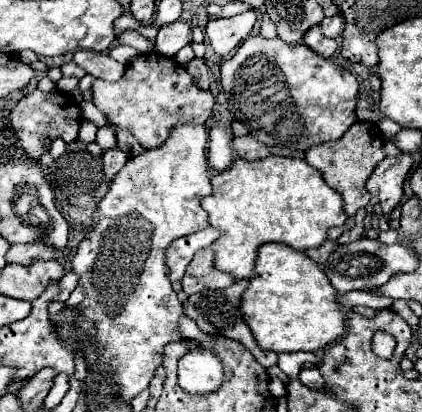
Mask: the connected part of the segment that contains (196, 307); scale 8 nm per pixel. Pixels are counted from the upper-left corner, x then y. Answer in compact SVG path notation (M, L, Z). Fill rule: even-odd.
M236 280L232 286L224 288L224 290L202 290L194 296L190 296L182 306L186 310L186 316L190 316L198 328L206 334L214 334L214 336L224 336L224 338L230 338L230 340L238 340L242 346L246 346L252 356L256 356L256 360L268 368L268 366L274 366L276 360L278 360L278 354L276 352L264 352L258 348L248 324L244 322L242 318L242 310L240 310L240 304L242 304L242 294L248 286L248 280Z

